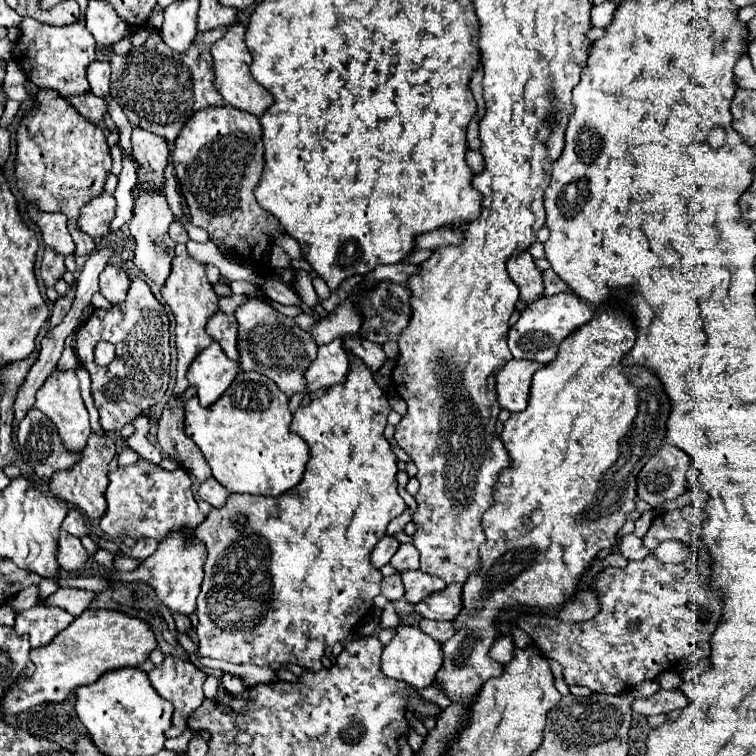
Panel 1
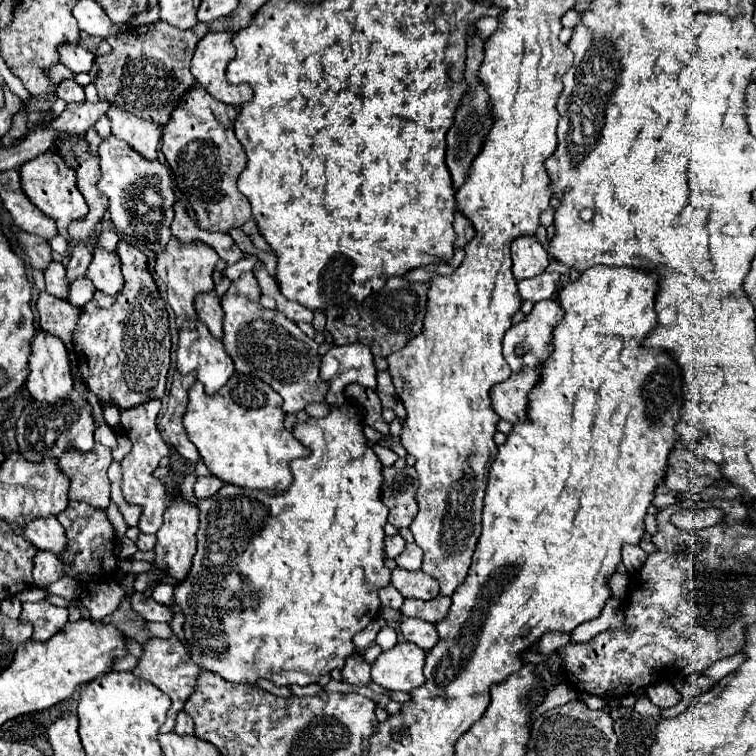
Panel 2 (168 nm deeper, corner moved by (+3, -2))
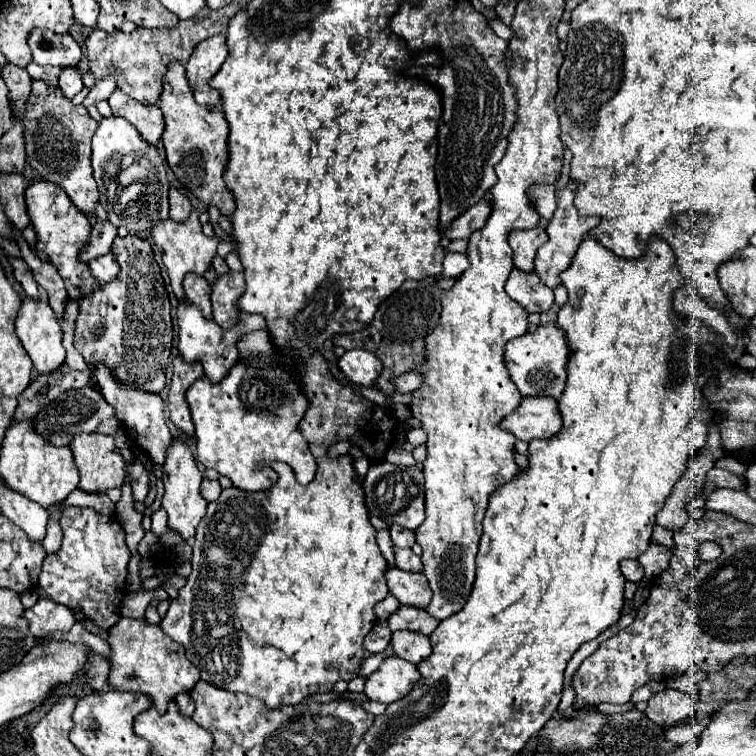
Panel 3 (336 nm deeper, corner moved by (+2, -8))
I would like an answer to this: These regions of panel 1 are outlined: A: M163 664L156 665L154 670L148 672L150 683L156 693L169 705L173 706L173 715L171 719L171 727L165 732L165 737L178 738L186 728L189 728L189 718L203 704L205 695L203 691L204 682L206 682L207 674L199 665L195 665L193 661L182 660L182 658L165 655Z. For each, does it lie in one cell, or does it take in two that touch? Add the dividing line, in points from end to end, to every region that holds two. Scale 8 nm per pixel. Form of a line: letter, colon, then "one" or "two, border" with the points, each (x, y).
A: one

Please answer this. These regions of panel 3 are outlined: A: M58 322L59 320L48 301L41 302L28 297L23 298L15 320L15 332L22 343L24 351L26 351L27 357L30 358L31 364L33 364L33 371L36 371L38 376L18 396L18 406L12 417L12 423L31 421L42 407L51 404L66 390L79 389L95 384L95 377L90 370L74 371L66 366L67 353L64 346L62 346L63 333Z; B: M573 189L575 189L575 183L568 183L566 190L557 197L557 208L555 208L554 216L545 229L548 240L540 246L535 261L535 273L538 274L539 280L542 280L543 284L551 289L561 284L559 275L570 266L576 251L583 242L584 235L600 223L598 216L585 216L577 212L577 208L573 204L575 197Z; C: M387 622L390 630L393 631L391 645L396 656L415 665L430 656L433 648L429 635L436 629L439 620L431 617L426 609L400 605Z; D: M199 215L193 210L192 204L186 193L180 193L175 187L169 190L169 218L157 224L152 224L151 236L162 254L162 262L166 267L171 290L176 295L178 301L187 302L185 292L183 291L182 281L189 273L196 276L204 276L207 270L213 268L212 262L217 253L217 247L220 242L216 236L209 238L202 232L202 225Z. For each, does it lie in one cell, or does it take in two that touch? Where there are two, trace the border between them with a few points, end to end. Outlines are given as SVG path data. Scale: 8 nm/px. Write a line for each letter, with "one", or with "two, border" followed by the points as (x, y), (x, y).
A: two, border (65, 363), (55, 371), (38, 375)
B: one
C: two, border (393, 632), (397, 629), (410, 629), (428, 635)
D: two, border (192, 208), (184, 220), (176, 221), (169, 218)

